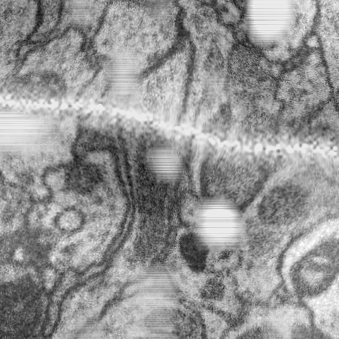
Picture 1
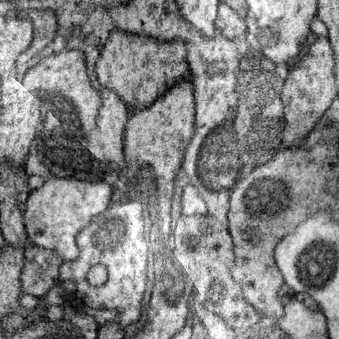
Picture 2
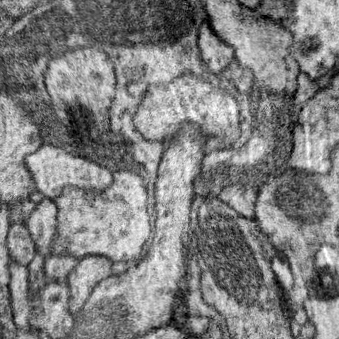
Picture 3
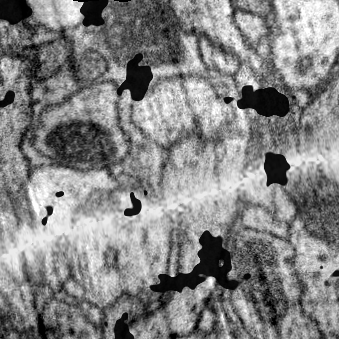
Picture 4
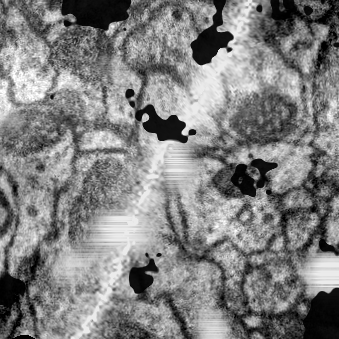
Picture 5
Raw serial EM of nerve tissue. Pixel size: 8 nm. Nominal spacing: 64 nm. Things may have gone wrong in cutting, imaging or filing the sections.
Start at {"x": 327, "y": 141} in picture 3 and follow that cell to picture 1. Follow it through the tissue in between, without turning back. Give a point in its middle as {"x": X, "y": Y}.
{"x": 304, "y": 89}

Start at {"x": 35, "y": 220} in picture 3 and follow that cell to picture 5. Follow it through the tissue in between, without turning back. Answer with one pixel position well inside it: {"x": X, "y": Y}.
{"x": 297, "y": 200}

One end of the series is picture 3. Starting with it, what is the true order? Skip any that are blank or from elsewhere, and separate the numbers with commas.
3, 5, 4, 2, 1

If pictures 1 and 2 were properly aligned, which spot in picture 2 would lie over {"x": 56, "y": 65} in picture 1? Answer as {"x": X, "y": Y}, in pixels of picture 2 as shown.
{"x": 60, "y": 82}

